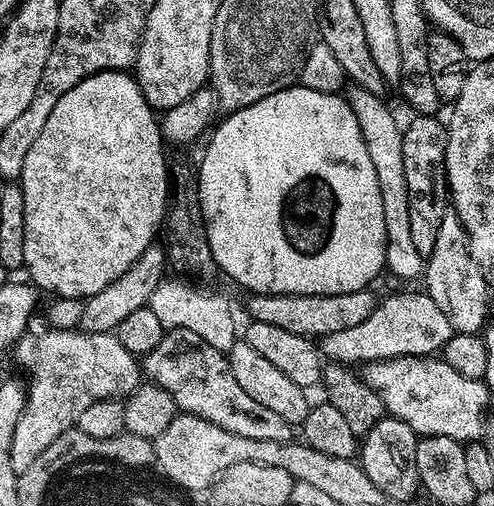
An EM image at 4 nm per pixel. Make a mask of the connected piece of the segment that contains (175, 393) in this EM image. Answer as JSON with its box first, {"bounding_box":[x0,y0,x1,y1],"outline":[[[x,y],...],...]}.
{"bounding_box":[142,328,293,442],"outline":[[[181,328],[165,331],[162,342],[142,358],[142,372],[148,375],[145,377],[151,383],[162,386],[162,390],[174,398],[181,413],[206,418],[206,422],[214,422],[214,426],[222,426],[222,430],[230,430],[230,434],[242,434],[242,438],[259,438],[262,442],[289,442],[293,439],[293,425],[274,414],[274,410],[250,398],[250,394],[242,390],[238,378],[234,378],[227,355],[202,342],[196,334]]]}

